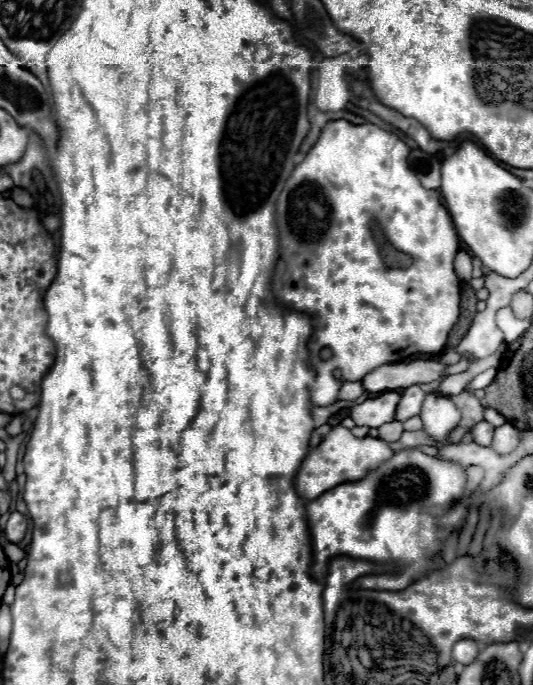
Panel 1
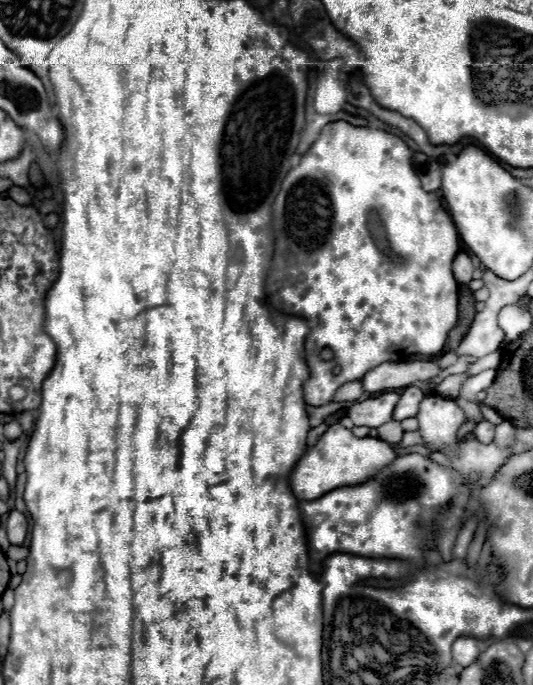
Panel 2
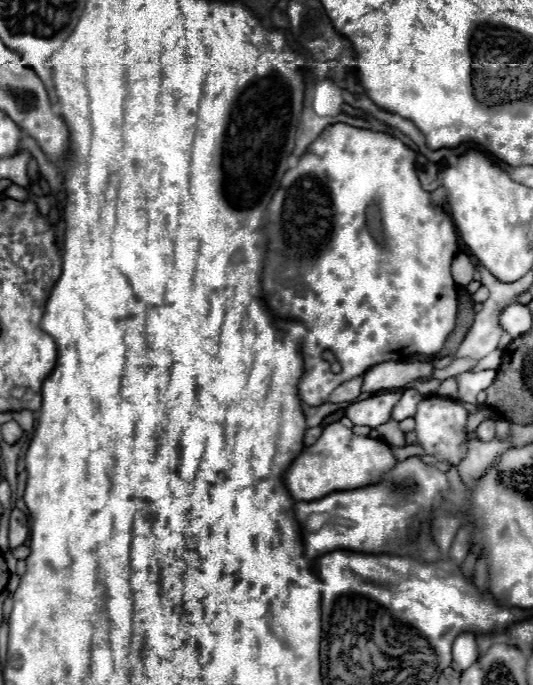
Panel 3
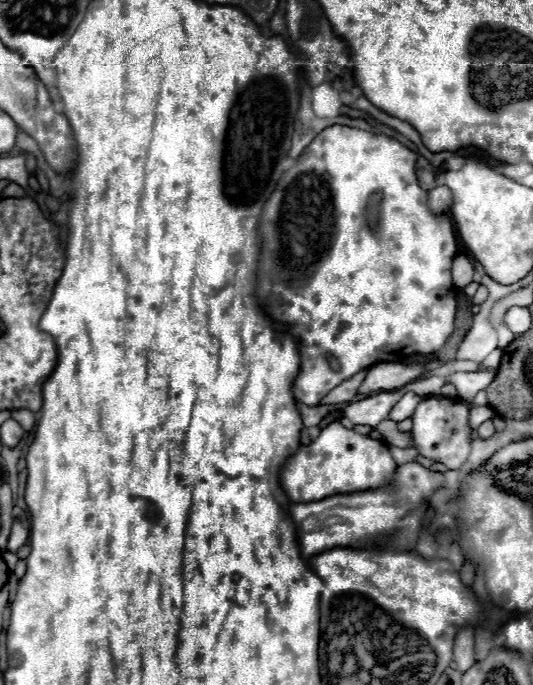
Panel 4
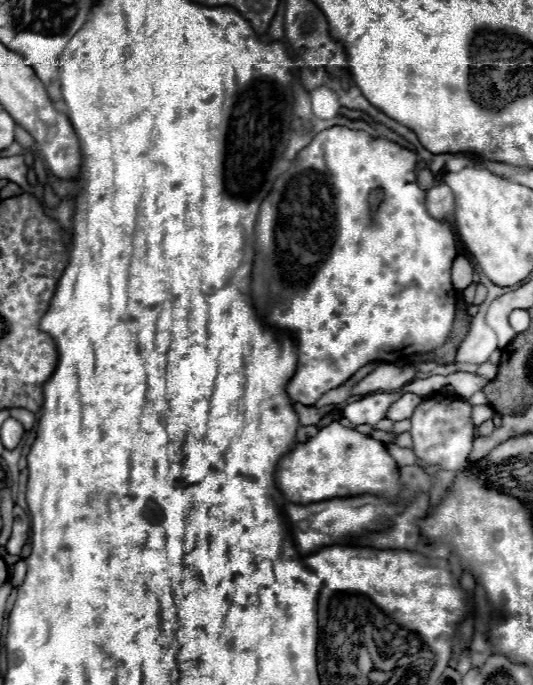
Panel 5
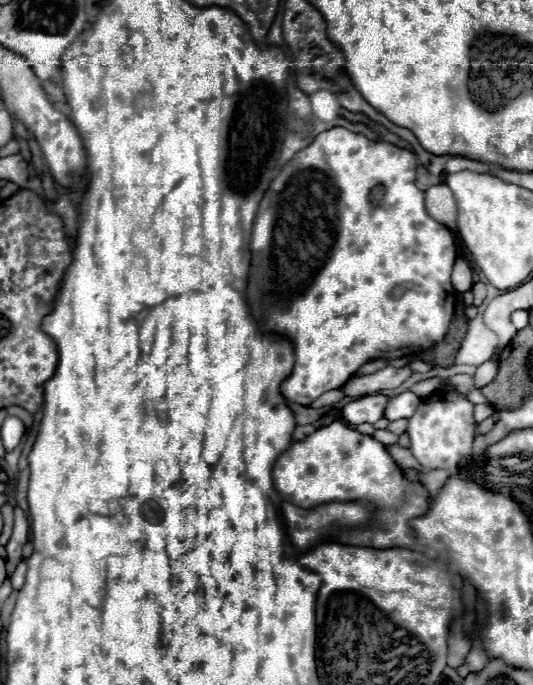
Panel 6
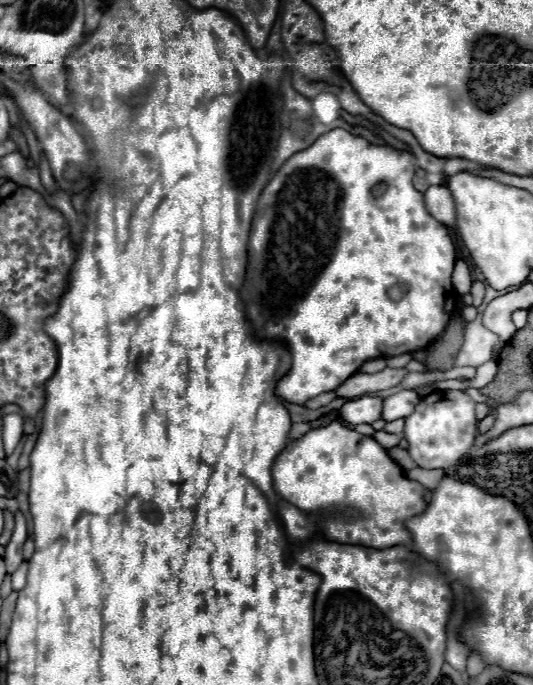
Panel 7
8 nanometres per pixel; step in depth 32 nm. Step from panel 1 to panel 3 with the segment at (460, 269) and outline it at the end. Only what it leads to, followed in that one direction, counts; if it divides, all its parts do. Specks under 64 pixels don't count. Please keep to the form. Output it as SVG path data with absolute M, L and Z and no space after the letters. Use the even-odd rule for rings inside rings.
M458 254L452 262L452 278L456 280L456 284L458 286L470 284L472 274L474 274L474 264L470 262L470 258L466 254Z

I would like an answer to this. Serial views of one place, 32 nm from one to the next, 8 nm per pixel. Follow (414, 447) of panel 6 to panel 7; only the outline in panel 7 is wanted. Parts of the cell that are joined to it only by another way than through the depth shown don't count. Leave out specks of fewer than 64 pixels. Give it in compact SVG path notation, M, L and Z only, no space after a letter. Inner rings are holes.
M438 390L434 394L422 396L414 412L404 418L404 438L408 440L410 458L426 468L452 468L460 456L468 454L476 438L476 402L462 390Z

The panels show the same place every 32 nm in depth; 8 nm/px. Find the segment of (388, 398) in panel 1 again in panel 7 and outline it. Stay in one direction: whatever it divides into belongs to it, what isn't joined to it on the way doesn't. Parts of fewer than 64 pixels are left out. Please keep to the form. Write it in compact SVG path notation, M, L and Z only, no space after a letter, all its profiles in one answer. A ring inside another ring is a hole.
M362 396L356 400L346 402L340 408L340 418L348 424L372 424L376 420L380 420L380 412L382 412L382 398L370 398L370 396Z

